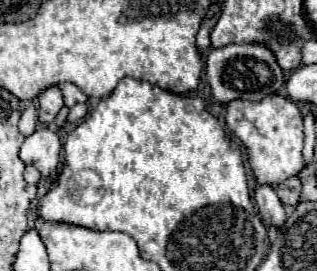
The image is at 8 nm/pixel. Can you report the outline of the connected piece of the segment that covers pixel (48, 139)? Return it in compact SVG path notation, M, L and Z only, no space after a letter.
M38 128L32 136L26 138L26 142L20 148L20 158L24 164L32 164L42 178L56 184L58 172L56 166L60 162L60 140L56 132L50 128Z

